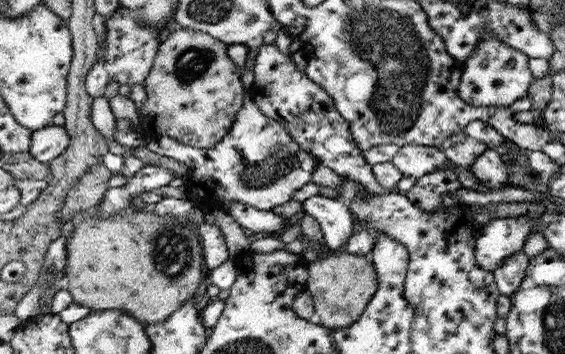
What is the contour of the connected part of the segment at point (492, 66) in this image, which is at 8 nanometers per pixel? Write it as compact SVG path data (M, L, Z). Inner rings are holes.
M491 32L483 34L483 42L477 51L463 61L459 96L466 104L479 107L511 107L515 101L528 95L531 81L534 79L528 67L528 56L515 48L505 46Z

